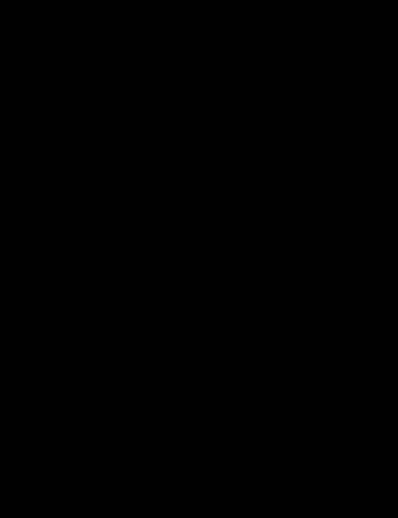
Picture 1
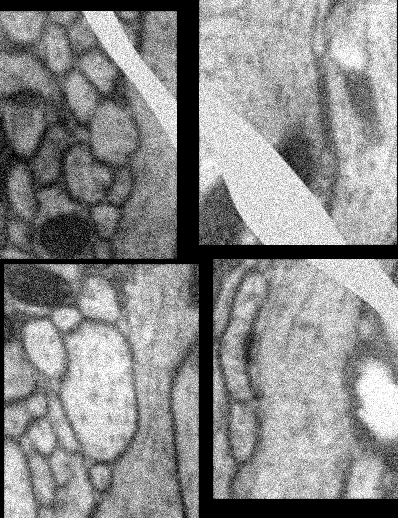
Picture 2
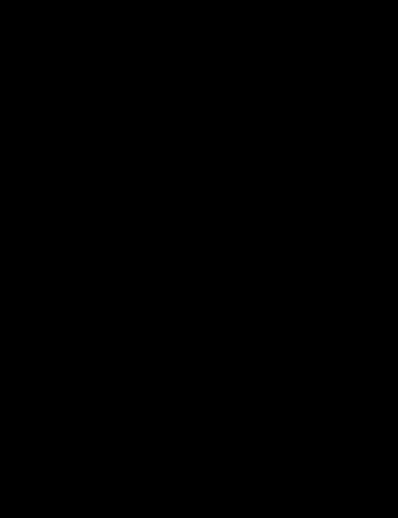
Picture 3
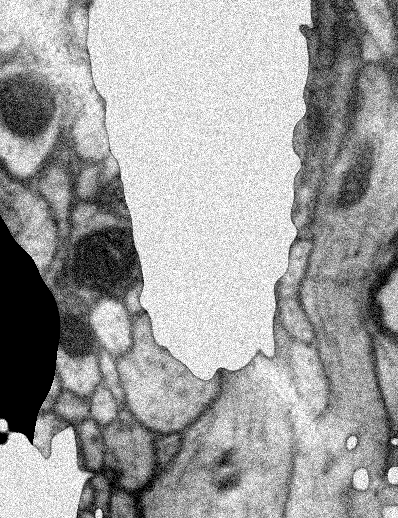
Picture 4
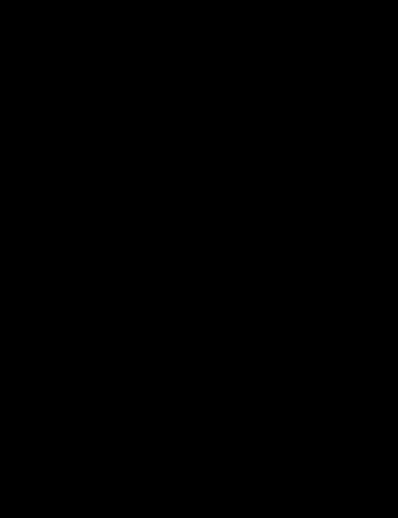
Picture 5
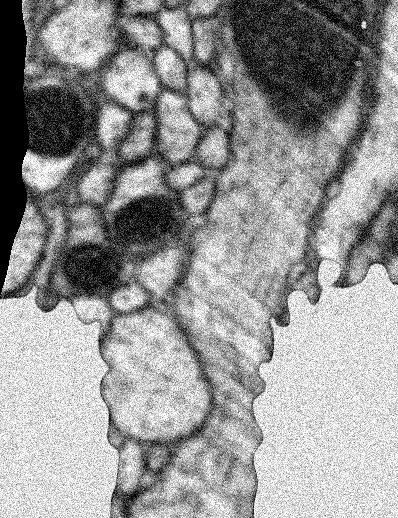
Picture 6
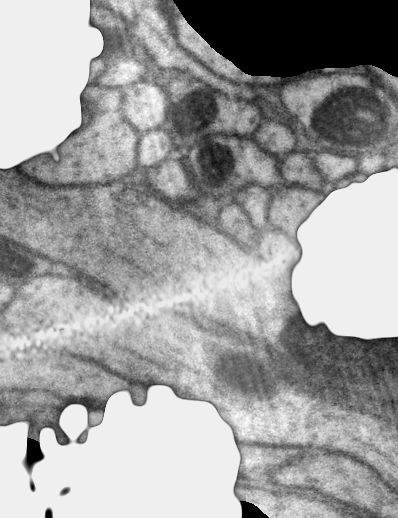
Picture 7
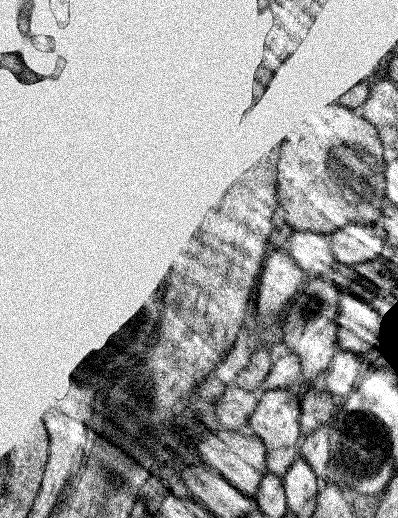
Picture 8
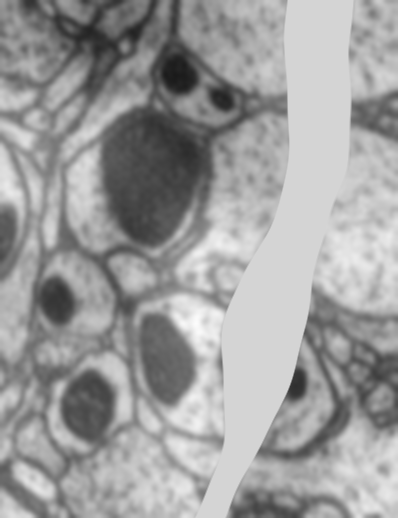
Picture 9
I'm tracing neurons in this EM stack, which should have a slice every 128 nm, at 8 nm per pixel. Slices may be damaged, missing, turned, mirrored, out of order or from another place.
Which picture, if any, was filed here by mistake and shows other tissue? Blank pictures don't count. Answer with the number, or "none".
9

